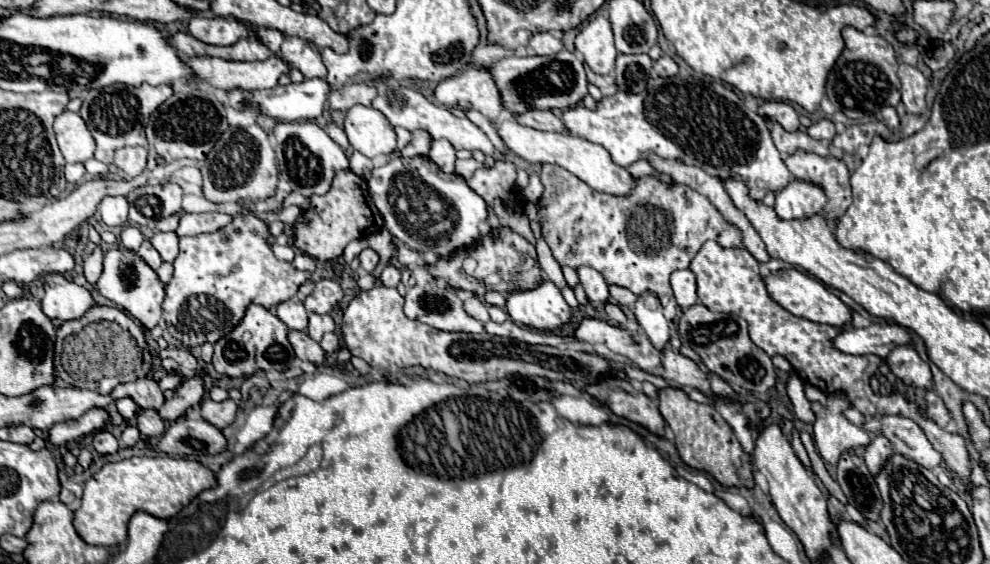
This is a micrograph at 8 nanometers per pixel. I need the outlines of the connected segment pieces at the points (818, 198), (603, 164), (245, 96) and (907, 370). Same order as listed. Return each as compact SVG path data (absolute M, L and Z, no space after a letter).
M794 179L788 187L784 187L776 195L774 211L782 221L804 219L820 213L824 203L826 203L826 195L820 187Z
M506 119L500 127L498 127L500 137L504 139L504 143L520 157L524 157L530 163L556 163L564 169L568 169L570 173L574 173L578 179L582 179L584 183L588 183L590 187L594 187L596 191L608 193L608 195L618 195L618 197L626 197L630 195L630 191L634 191L636 187L636 179L628 173L628 169L616 165L610 159L610 153L596 143L590 143L586 139L578 139L576 135L570 133L544 133L544 131L534 131L530 127L524 127L512 119Z
M304 79L302 83L290 83L290 85L278 85L274 89L262 89L262 91L242 91L242 89L228 89L228 105L236 111L254 111L264 117L272 117L278 121L310 121L322 115L326 95L330 93L330 85L326 79Z
M896 345L884 361L886 361L890 373L894 377L898 377L904 385L934 389L930 367L926 365L926 361L920 359L920 355L912 347Z

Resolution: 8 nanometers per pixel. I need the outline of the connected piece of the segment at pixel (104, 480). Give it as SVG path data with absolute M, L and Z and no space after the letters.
M130 457L118 463L106 463L84 487L82 505L74 513L74 527L78 535L90 545L118 545L128 539L128 521L136 511L150 513L158 519L170 519L178 511L182 511L200 491L216 487L216 475L198 461L192 459L176 459L176 457Z

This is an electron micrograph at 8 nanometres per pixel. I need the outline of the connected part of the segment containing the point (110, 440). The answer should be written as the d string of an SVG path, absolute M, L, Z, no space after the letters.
M98 431L98 433L94 433L92 445L94 445L94 449L100 455L112 455L112 453L118 451L118 439L110 431Z

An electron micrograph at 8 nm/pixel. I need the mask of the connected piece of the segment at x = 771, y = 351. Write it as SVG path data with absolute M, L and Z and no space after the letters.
M706 241L702 249L696 253L696 257L690 263L690 271L696 275L696 291L698 291L698 301L710 311L718 313L734 313L740 315L748 321L748 331L750 339L764 349L770 357L772 355L782 355L786 357L796 375L804 381L820 389L824 395L832 393L844 393L854 409L858 409L864 417L874 417L876 413L880 415L904 415L914 419L926 433L928 441L932 447L942 455L944 463L950 467L950 471L960 479L960 483L966 487L968 495L974 491L974 483L970 479L972 473L972 463L968 457L968 451L964 447L964 439L960 435L952 435L944 429L940 429L932 419L924 417L914 403L908 403L900 393L892 395L876 395L870 387L870 377L876 373L880 367L880 357L876 355L846 355L840 353L832 347L834 335L838 335L838 327L830 325L820 325L812 323L808 319L796 317L768 295L764 289L764 279L760 275L760 263L746 251L746 249L726 249L720 247L714 241Z

